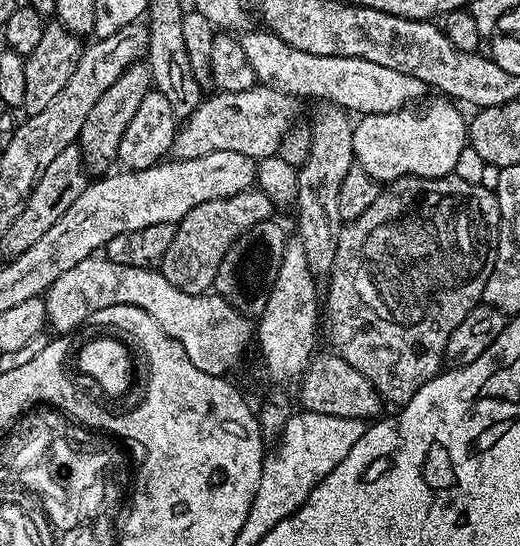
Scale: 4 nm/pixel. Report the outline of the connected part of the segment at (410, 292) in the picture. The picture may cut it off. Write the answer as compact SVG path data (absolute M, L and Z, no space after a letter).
M455 175L439 176L438 178L422 178L421 176L403 176L391 181L387 186L381 187L378 198L374 198L373 204L368 207L358 218L347 221L340 229L338 238L338 250L334 250L334 266L327 273L328 296L326 292L326 328L332 331L332 344L335 351L358 374L362 374L378 390L381 401L388 400L395 406L402 406L426 382L439 376L445 367L444 351L446 342L450 342L450 334L458 330L458 322L466 318L477 304L481 303L484 287L492 273L492 267L496 261L496 243L500 237L500 211L496 201L495 191L484 188L482 184L464 182Z

